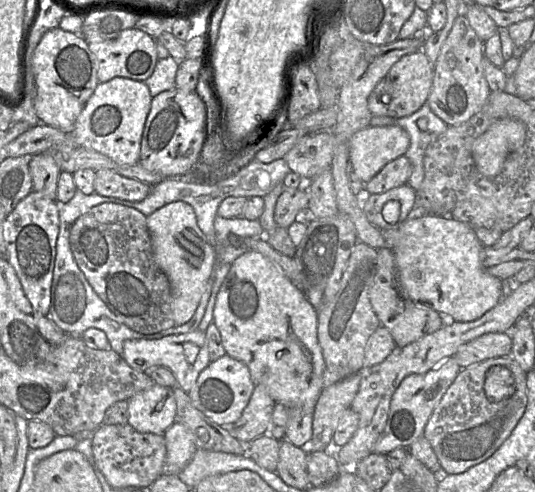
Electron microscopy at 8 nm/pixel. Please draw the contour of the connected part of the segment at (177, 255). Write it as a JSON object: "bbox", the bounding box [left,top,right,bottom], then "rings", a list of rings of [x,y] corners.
{"bbox":[147,203,216,326],"rings":[[[169,203],[147,216],[155,263],[167,276],[172,293],[172,312],[176,326],[191,320],[208,284],[213,283],[216,249],[197,225],[194,209],[188,203]]]}

